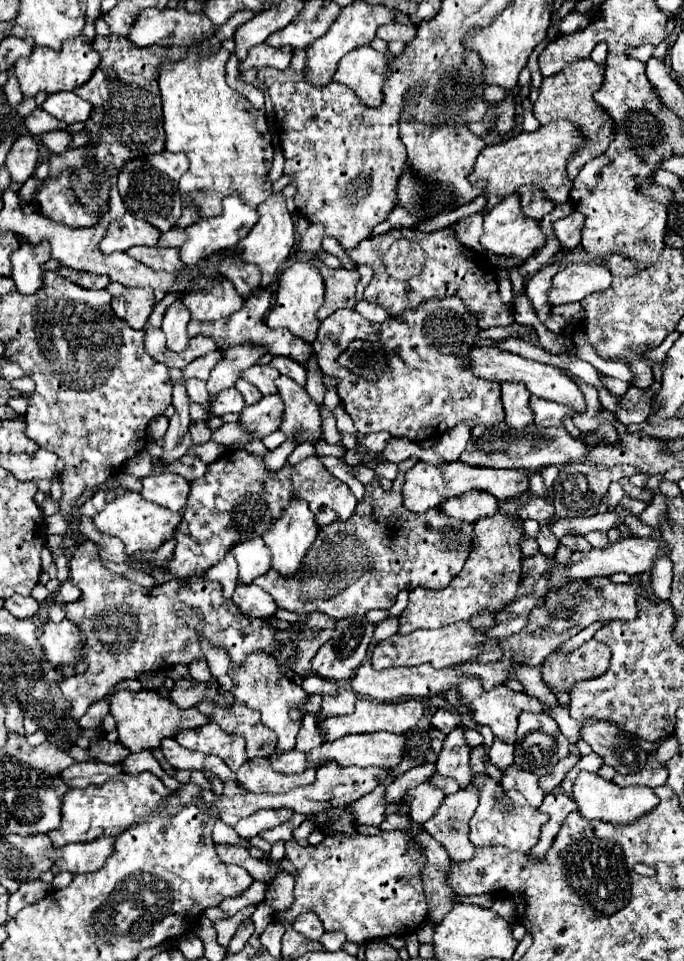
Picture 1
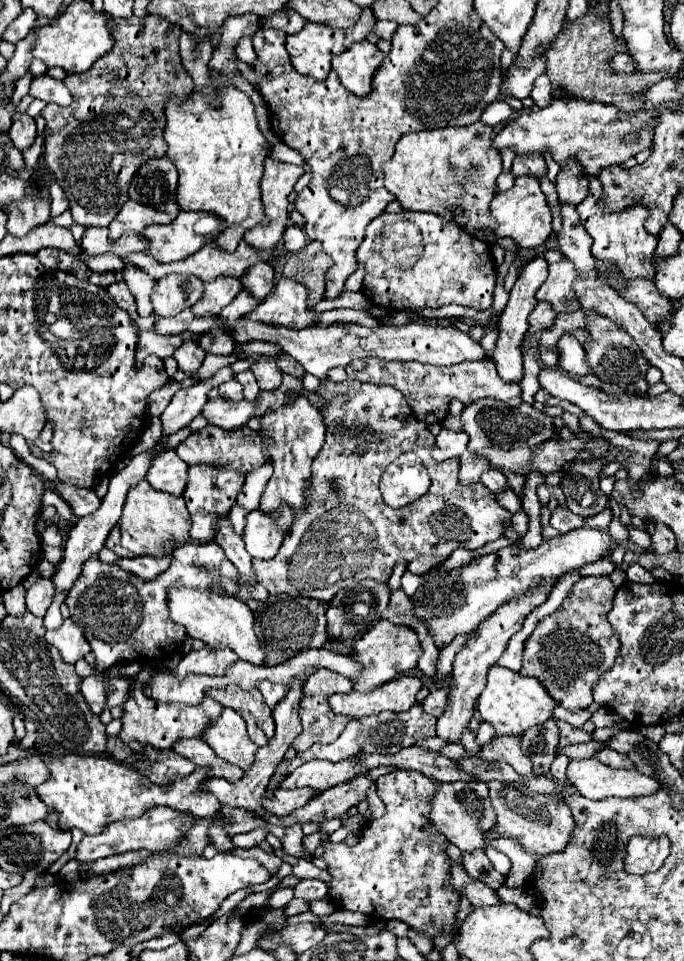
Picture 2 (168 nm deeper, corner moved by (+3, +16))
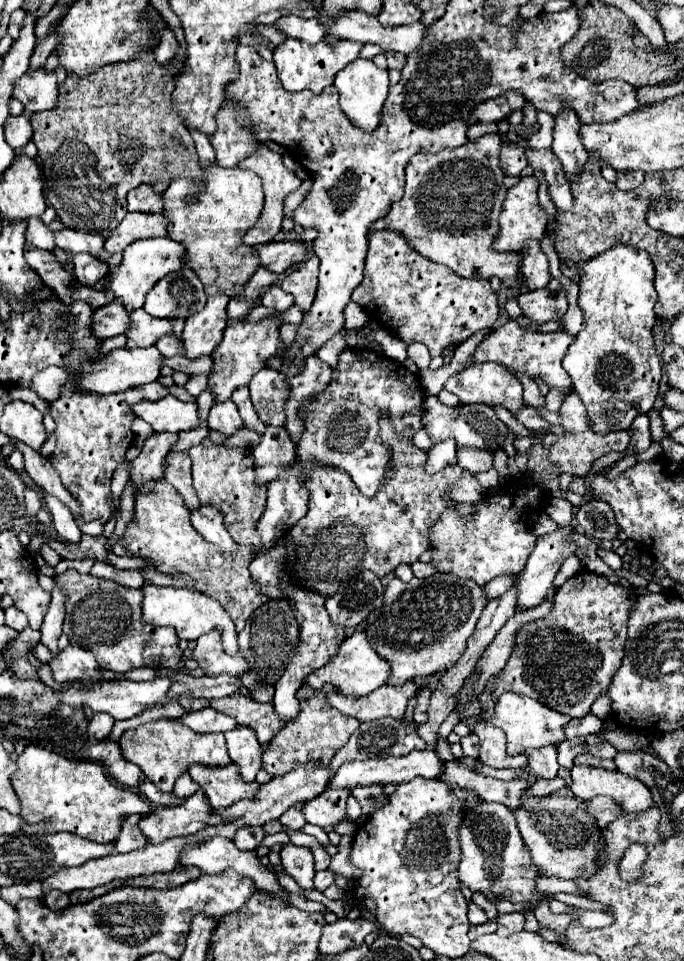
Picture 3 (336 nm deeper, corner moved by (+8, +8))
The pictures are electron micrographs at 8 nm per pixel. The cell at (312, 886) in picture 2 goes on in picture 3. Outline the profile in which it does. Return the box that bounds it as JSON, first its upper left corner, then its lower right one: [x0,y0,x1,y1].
[314,870,336,892]

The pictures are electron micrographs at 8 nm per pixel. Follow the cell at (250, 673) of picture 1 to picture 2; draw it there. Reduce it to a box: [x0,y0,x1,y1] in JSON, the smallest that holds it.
[169,588,265,666]

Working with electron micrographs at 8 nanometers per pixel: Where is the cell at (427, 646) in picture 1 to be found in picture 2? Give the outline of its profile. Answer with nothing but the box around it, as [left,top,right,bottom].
[353,620,423,692]

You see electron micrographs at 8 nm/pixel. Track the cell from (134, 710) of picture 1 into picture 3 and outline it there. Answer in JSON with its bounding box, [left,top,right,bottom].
[120,720,232,792]

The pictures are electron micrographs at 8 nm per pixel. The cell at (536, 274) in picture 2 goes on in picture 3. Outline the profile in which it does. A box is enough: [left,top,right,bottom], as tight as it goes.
[520,240,550,292]

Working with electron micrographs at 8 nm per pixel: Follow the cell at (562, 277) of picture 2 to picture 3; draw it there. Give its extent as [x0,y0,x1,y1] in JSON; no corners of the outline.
[518,280,568,324]

